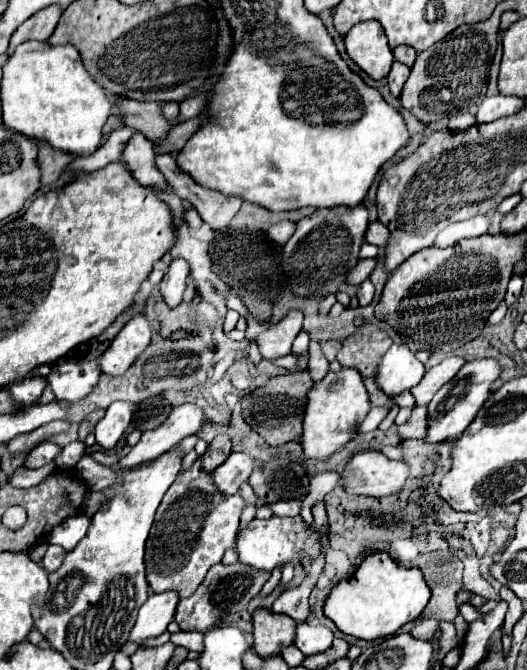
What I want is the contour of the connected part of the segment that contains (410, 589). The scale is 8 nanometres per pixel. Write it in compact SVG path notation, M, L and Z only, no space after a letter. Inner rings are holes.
M372 553L350 579L340 581L332 589L324 603L324 615L332 619L342 633L374 641L378 637L394 635L402 625L418 619L428 601L430 589L420 569L406 569L396 565L386 553Z

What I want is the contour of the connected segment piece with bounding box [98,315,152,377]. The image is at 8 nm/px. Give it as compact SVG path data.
M144 315L128 321L116 335L112 345L100 357L100 369L106 375L118 377L130 369L130 365L140 357L140 353L150 345L152 329Z

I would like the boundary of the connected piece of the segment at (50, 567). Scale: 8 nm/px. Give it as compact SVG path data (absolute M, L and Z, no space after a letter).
M50 545L48 551L46 551L46 555L44 555L44 559L42 559L42 567L44 567L48 573L56 571L56 569L62 565L64 555L66 555L66 551L64 551L60 545Z

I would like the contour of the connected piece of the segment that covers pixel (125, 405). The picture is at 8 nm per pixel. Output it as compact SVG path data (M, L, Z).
M116 401L106 409L104 419L96 425L96 443L104 449L114 449L120 441L120 437L126 433L130 421L132 421L134 405L128 401Z

